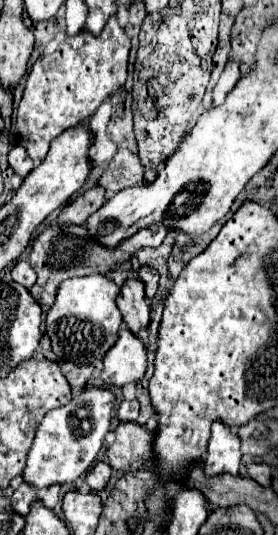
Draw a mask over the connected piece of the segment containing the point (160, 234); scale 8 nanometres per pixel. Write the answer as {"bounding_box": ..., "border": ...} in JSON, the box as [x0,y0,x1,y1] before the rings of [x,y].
{"bounding_box":[30,222,168,300],"border":[[[56,222],[50,224],[48,228],[42,230],[42,234],[38,234],[38,238],[34,240],[34,246],[32,246],[32,254],[30,254],[30,266],[34,268],[34,272],[38,274],[38,280],[36,284],[30,288],[30,294],[38,300],[42,292],[50,290],[48,284],[60,284],[62,280],[66,278],[72,278],[72,276],[86,276],[86,274],[96,274],[104,268],[112,268],[116,266],[118,262],[124,262],[128,260],[138,248],[144,248],[144,246],[160,246],[162,240],[166,238],[168,234],[168,228],[164,228],[164,224],[152,224],[144,230],[140,230],[138,234],[134,234],[130,240],[124,240],[118,248],[104,248],[100,244],[96,244],[90,236],[88,236],[88,230],[84,226],[58,226]]]}

